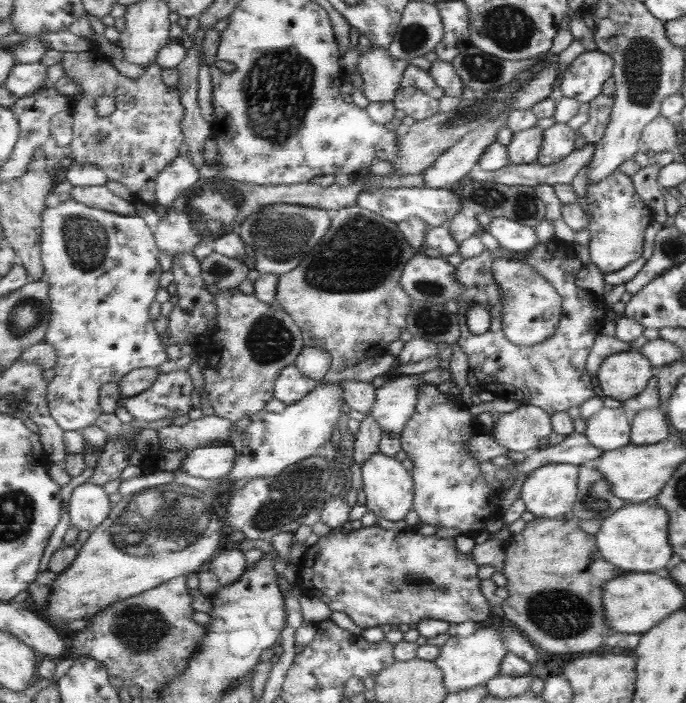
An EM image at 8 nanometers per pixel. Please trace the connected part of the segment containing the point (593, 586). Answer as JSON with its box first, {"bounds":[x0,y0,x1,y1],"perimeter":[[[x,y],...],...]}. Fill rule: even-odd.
{"bounds":[502,517,623,654],"perimeter":[[[536,517],[532,521],[526,523],[526,527],[522,533],[515,533],[510,536],[504,543],[505,559],[504,567],[502,568],[502,574],[506,577],[508,589],[508,598],[502,606],[502,612],[504,618],[510,620],[514,626],[521,630],[524,635],[542,652],[555,652],[555,654],[571,654],[571,652],[581,652],[581,650],[593,650],[603,645],[601,642],[605,640],[611,633],[611,630],[605,626],[605,620],[603,620],[603,610],[601,610],[601,588],[603,588],[603,582],[605,580],[610,581],[611,578],[621,576],[623,573],[620,568],[615,568],[615,565],[610,561],[603,560],[603,557],[599,554],[596,539],[594,534],[589,534],[581,531],[577,526],[576,519],[546,519]]]}

